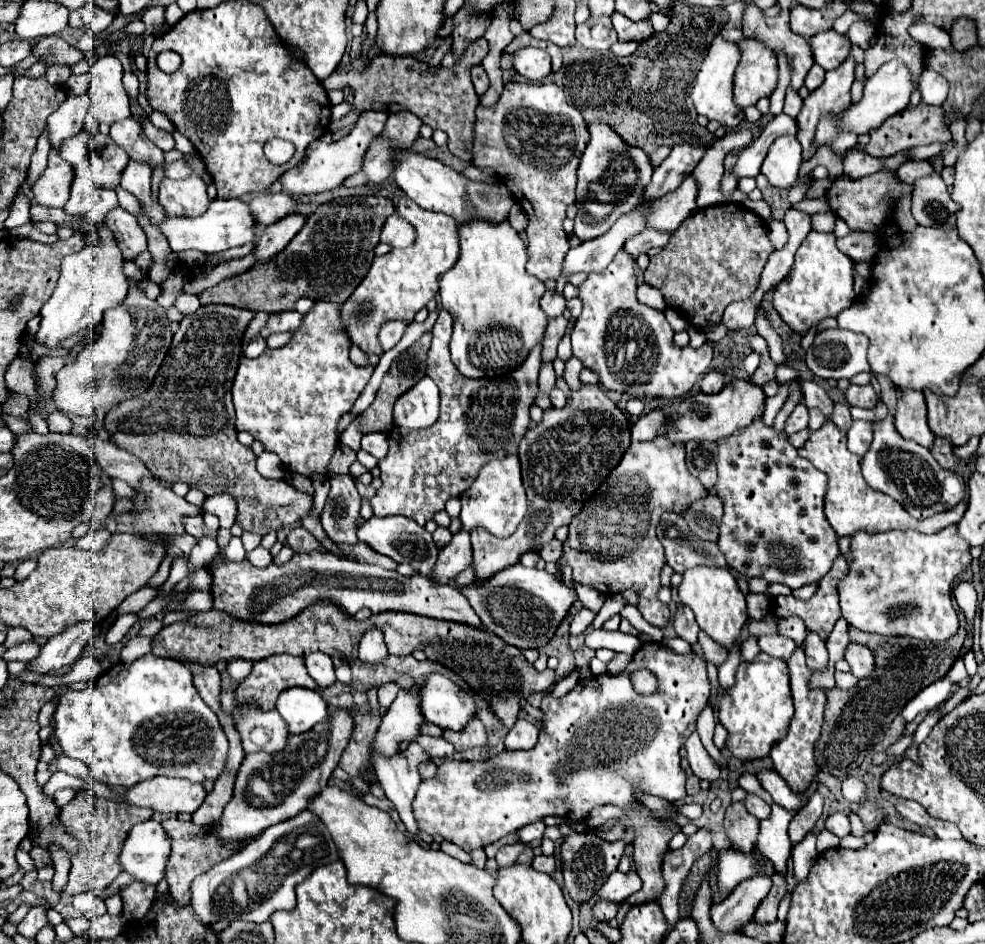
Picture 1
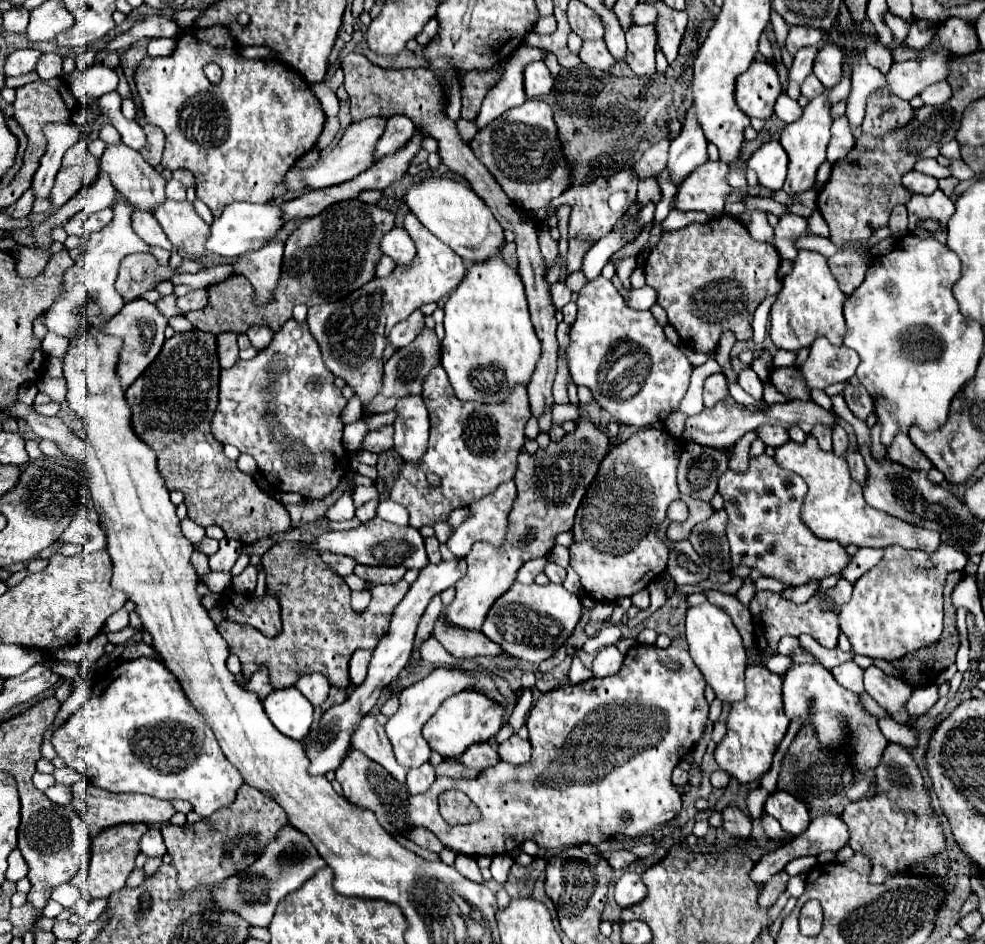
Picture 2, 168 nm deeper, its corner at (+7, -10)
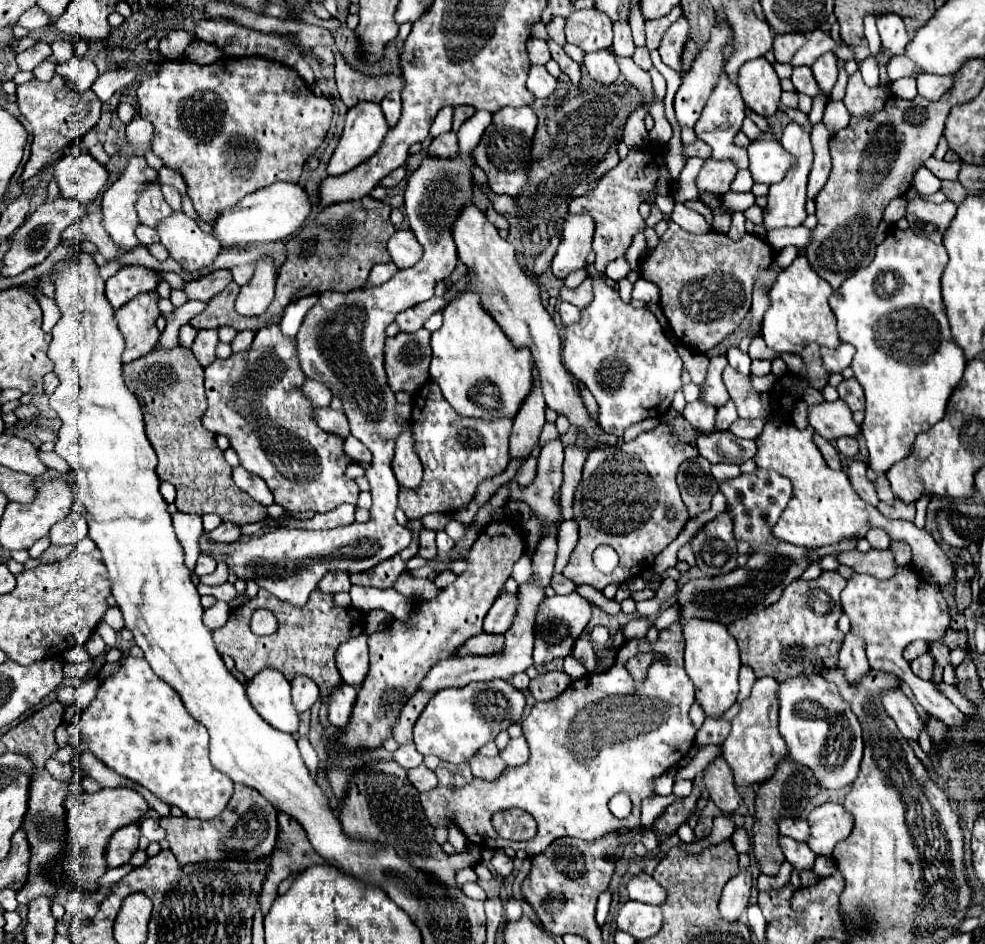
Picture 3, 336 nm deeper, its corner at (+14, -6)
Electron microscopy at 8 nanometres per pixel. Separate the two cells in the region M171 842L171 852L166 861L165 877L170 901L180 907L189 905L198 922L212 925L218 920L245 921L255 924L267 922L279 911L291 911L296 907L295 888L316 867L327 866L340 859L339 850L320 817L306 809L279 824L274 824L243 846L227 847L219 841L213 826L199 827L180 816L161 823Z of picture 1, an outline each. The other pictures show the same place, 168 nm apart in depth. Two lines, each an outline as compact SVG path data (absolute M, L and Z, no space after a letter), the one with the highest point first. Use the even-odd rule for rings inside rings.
M306 809L259 836L249 840L232 856L197 876L190 886L189 906L198 922L212 925L218 920L267 922L279 911L296 907L295 888L316 867L327 866L340 859L339 850L320 817Z
M180 816L164 820L161 823L171 842L171 852L166 861L165 877L168 882L170 901L180 907L189 905L190 886L197 876L204 874L214 865L240 850L239 847L227 847L219 841L213 826L199 827L196 823L185 821Z

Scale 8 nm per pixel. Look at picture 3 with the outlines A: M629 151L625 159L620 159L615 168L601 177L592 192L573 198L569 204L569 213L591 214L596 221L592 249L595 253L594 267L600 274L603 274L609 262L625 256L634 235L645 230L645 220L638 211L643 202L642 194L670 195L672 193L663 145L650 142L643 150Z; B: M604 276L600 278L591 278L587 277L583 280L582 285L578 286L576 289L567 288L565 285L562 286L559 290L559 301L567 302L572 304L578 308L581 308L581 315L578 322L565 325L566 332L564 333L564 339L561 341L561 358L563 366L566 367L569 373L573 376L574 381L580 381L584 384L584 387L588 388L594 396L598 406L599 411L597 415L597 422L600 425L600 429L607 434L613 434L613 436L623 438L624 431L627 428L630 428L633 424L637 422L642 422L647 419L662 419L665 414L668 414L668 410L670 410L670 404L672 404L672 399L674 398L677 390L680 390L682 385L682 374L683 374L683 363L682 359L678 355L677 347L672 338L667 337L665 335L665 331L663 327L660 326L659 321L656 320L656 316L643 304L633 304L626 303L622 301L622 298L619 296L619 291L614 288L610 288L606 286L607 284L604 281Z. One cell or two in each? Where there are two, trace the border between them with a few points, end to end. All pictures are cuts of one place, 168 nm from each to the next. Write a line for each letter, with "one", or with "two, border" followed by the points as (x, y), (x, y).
A: one
B: two, border (593, 279), (591, 282), (592, 298), (581, 308)

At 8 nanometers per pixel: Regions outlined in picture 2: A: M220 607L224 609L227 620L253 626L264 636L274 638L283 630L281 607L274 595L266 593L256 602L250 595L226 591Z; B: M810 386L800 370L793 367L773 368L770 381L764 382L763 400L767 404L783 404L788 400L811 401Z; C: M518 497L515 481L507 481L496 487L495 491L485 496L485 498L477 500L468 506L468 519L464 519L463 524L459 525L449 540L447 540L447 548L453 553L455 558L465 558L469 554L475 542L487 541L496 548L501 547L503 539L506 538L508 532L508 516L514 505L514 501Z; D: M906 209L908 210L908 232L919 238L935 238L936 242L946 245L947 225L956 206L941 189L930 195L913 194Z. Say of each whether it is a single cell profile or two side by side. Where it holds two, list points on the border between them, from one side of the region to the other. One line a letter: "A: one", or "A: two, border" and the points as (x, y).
A: one
B: two, border (770, 381), (783, 396), (789, 399)
C: one
D: one

